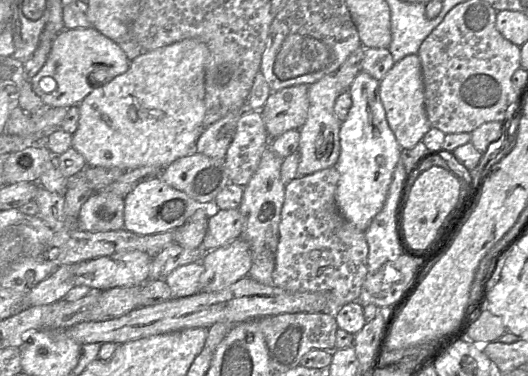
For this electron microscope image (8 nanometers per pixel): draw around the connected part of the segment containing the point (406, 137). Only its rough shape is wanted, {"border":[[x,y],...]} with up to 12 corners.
{"border":[[418,54],[380,81],[386,120],[401,149],[431,128]]}

